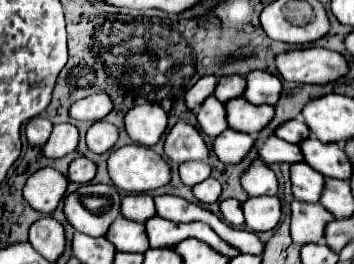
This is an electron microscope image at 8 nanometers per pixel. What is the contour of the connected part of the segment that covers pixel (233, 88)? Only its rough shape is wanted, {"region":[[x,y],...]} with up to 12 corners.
{"region":[[223,76],[215,96],[225,104],[245,92],[243,76]]}

